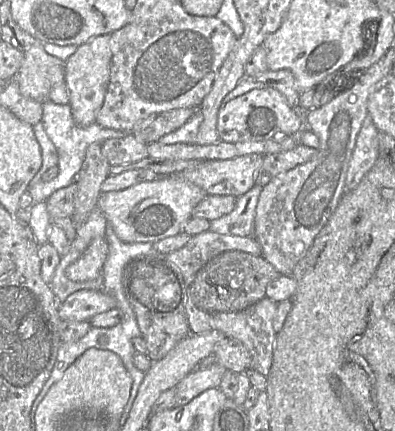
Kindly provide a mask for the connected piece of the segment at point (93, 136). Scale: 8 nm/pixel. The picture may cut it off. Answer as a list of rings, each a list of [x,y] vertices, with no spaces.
[[[48,100],[43,104],[43,117],[41,122],[48,137],[56,147],[58,153],[59,173],[50,182],[40,181],[35,184],[32,184],[32,182],[30,183],[28,190],[32,195],[32,203],[27,209],[21,210],[24,215],[29,215],[32,207],[41,202],[46,202],[57,190],[66,188],[76,181],[85,159],[86,151],[91,144],[99,143],[102,145],[108,139],[123,138],[128,135],[128,133],[123,131],[103,128],[97,123],[88,127],[79,127],[73,119],[69,104],[58,105],[51,100]]]

